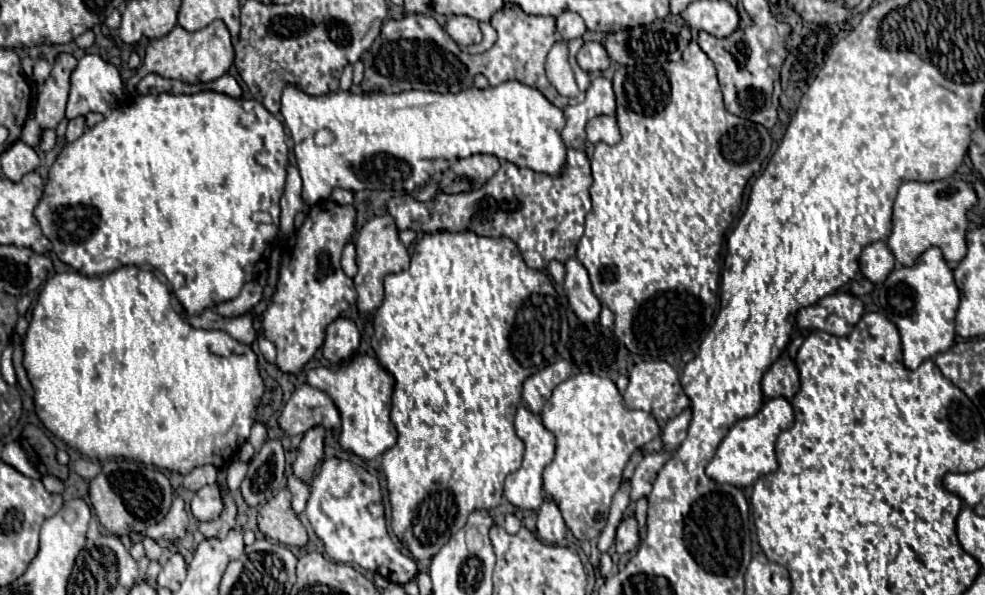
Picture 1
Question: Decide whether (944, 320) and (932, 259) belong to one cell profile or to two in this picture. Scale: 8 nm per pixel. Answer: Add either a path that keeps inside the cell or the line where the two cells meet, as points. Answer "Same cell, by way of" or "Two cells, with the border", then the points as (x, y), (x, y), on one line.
Same cell, by way of (939, 320), (920, 273), (929, 269)

